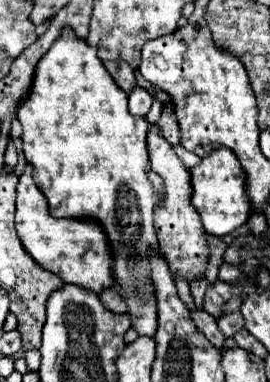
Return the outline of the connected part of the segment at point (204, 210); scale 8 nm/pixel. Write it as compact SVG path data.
M218 147L210 155L206 155L200 165L192 167L190 171L190 185L192 185L192 199L190 203L198 211L204 229L210 235L224 237L232 233L236 227L244 225L252 213L246 189L244 189L244 171L236 159L236 155L226 149Z

